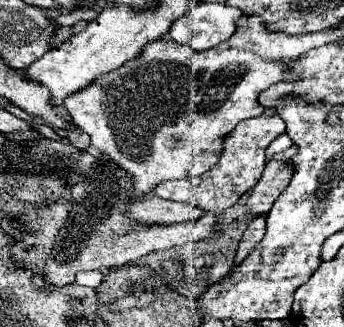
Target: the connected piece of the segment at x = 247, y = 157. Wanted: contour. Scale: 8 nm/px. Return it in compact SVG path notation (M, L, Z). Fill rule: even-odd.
M269 108L263 116L241 122L235 128L235 134L231 134L231 138L225 140L219 162L207 174L197 176L197 178L161 182L155 188L155 194L165 200L181 200L181 202L195 204L205 212L211 212L211 210L223 212L223 210L231 208L233 204L237 204L237 200L259 182L263 168L265 168L265 150L283 132L285 132L283 120L275 114L275 110Z

